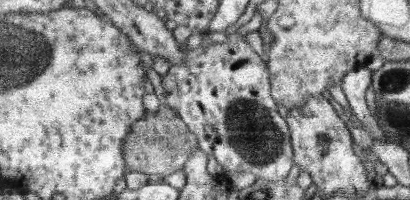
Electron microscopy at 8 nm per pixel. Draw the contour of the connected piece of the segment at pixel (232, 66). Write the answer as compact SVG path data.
M233 34L229 36L229 42L215 42L211 46L204 46L202 50L197 51L185 58L183 63L179 65L173 65L169 67L167 75L161 77L161 83L164 88L164 95L166 102L169 107L181 116L182 120L190 128L191 132L194 132L198 136L198 143L200 144L201 150L205 151L209 156L214 157L218 164L220 164L226 174L233 174L237 172L251 172L259 179L265 179L268 181L280 181L286 179L289 176L289 172L293 170L295 166L295 150L292 145L292 130L290 124L286 117L283 118L277 110L276 98L272 95L272 80L271 72L269 70L268 64L265 60L249 46L249 42L243 39L244 35Z

